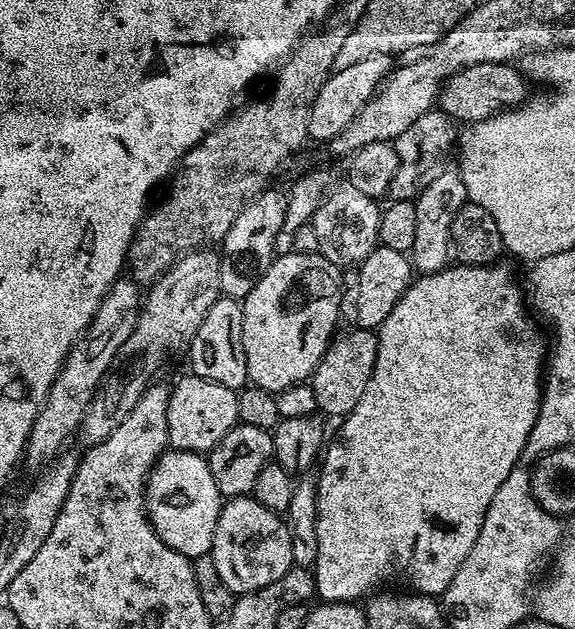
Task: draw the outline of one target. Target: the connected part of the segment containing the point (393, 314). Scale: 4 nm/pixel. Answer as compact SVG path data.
M500 262L457 263L440 272L417 275L402 298L398 298L398 306L390 310L386 322L380 324L376 332L378 358L374 358L374 374L370 374L370 382L366 382L366 390L362 393L362 398L358 398L358 406L354 406L354 410L350 410L350 414L339 421L340 429L337 430L336 437L327 441L318 464L320 476L315 477L318 558L314 565L314 575L316 596L321 601L330 604L360 602L381 586L403 586L422 596L440 598L443 597L446 586L450 586L454 574L458 574L458 566L466 562L466 554L474 550L474 542L478 542L486 510L494 494L498 494L498 486L502 486L502 482L506 482L508 475L520 464L520 455L538 418L542 377L546 371L546 344L544 348L544 340L532 321L533 313L526 303L525 293L502 265Z

